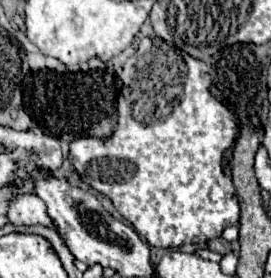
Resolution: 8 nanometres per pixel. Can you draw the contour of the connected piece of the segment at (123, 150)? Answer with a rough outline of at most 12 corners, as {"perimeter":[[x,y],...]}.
{"perimeter":[[144,38],[70,160],[150,246],[238,224],[236,116]]}

